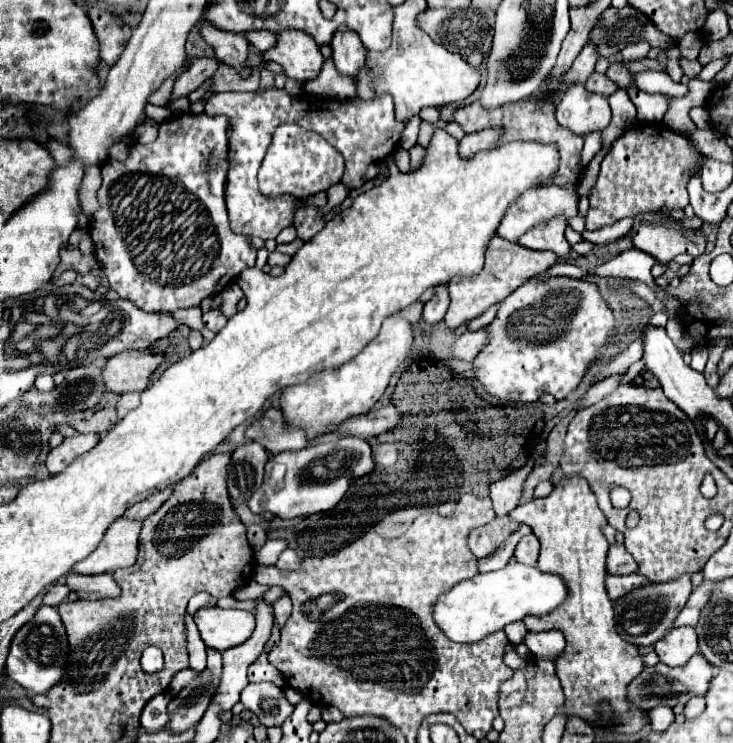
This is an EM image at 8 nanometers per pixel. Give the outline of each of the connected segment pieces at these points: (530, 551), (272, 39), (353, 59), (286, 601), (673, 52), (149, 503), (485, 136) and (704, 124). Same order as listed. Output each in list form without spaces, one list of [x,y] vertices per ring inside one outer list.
[[[528,534],[524,536],[518,546],[516,546],[516,552],[514,556],[518,558],[518,562],[526,564],[526,566],[536,566],[536,558],[538,558],[538,552],[540,552],[540,542],[534,534]]]
[[[246,32],[246,40],[254,44],[260,52],[266,52],[278,42],[278,36],[274,32]]]
[[[338,30],[338,34],[334,34],[330,46],[334,50],[332,58],[336,62],[336,68],[346,76],[356,78],[356,74],[364,66],[364,58],[366,58],[366,48],[362,46],[358,34],[354,30]]]
[[[284,592],[276,602],[274,602],[274,616],[276,622],[278,622],[279,629],[282,629],[282,624],[286,622],[286,618],[290,616],[292,612],[292,602],[290,602],[290,596]]]
[[[672,46],[670,50],[666,50],[666,56],[668,56],[668,64],[666,64],[666,72],[668,76],[674,80],[674,82],[680,82],[682,78],[682,66],[680,66],[680,50],[678,46]]]
[[[172,488],[160,490],[158,494],[154,494],[154,496],[150,496],[150,498],[142,500],[142,502],[134,504],[132,508],[128,508],[124,516],[130,518],[130,520],[144,520],[144,518],[148,518],[154,510],[158,510],[158,506],[162,506],[162,502],[166,502],[166,498],[170,498],[170,494],[172,494]]]
[[[488,128],[488,130],[484,130],[484,132],[476,132],[476,134],[464,136],[464,138],[460,140],[460,146],[458,146],[462,158],[472,158],[474,154],[478,154],[478,152],[490,148],[490,146],[494,144],[494,140],[498,138],[498,134],[500,134],[500,132]]]
[[[704,106],[700,108],[692,108],[690,110],[690,118],[699,129],[705,129],[710,126],[710,116],[708,116],[708,110]]]

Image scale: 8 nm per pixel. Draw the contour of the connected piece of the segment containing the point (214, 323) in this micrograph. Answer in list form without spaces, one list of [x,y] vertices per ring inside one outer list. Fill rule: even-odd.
[[[208,310],[204,312],[204,326],[212,332],[220,332],[226,326],[228,318],[220,310]]]

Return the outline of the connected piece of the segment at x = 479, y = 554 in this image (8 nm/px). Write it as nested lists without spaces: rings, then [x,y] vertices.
[[[508,516],[494,518],[490,524],[480,526],[478,530],[472,530],[468,536],[468,547],[476,558],[484,558],[494,554],[494,550],[512,534],[518,530],[520,524],[512,522]]]

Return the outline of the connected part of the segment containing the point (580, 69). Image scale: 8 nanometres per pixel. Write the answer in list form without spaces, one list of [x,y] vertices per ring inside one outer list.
[[[586,44],[582,48],[582,52],[578,54],[578,58],[574,60],[574,64],[570,66],[570,70],[562,76],[562,84],[564,86],[572,86],[574,82],[586,82],[588,76],[594,72],[594,64],[598,60],[598,52],[592,44]]]

